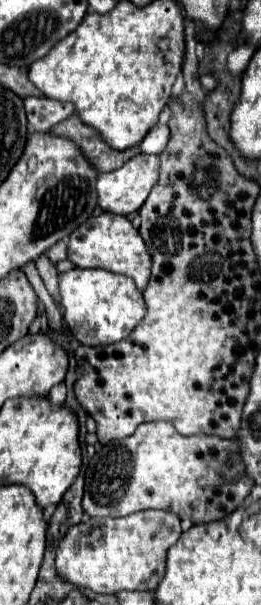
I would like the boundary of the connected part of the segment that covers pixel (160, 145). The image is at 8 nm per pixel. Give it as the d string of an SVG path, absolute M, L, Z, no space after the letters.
M157 124L143 138L143 142L139 144L139 150L141 150L141 154L161 154L167 140L169 140L169 128L165 124Z

